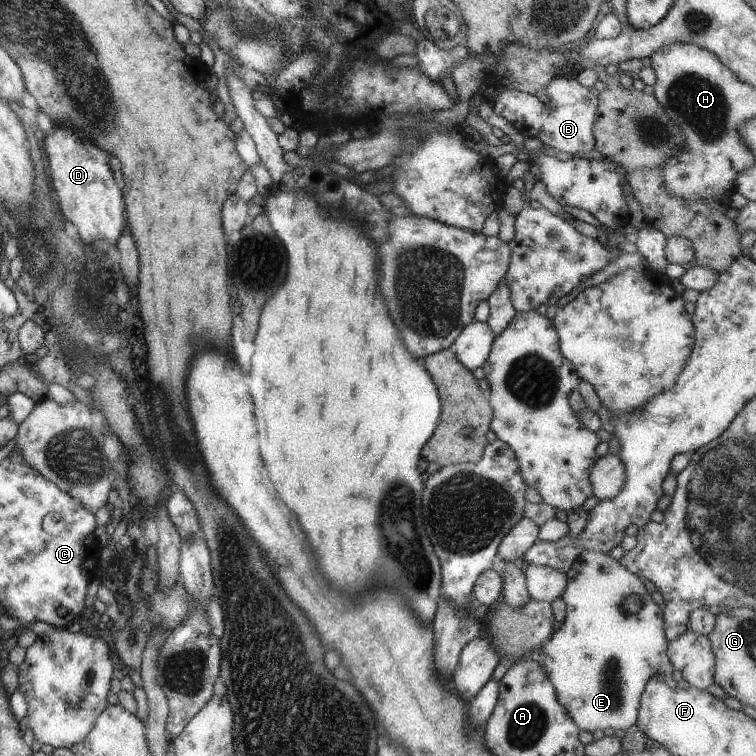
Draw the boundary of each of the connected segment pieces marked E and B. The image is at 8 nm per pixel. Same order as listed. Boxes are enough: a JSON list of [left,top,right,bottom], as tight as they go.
[[532,550,676,732],[488,75,598,156]]

